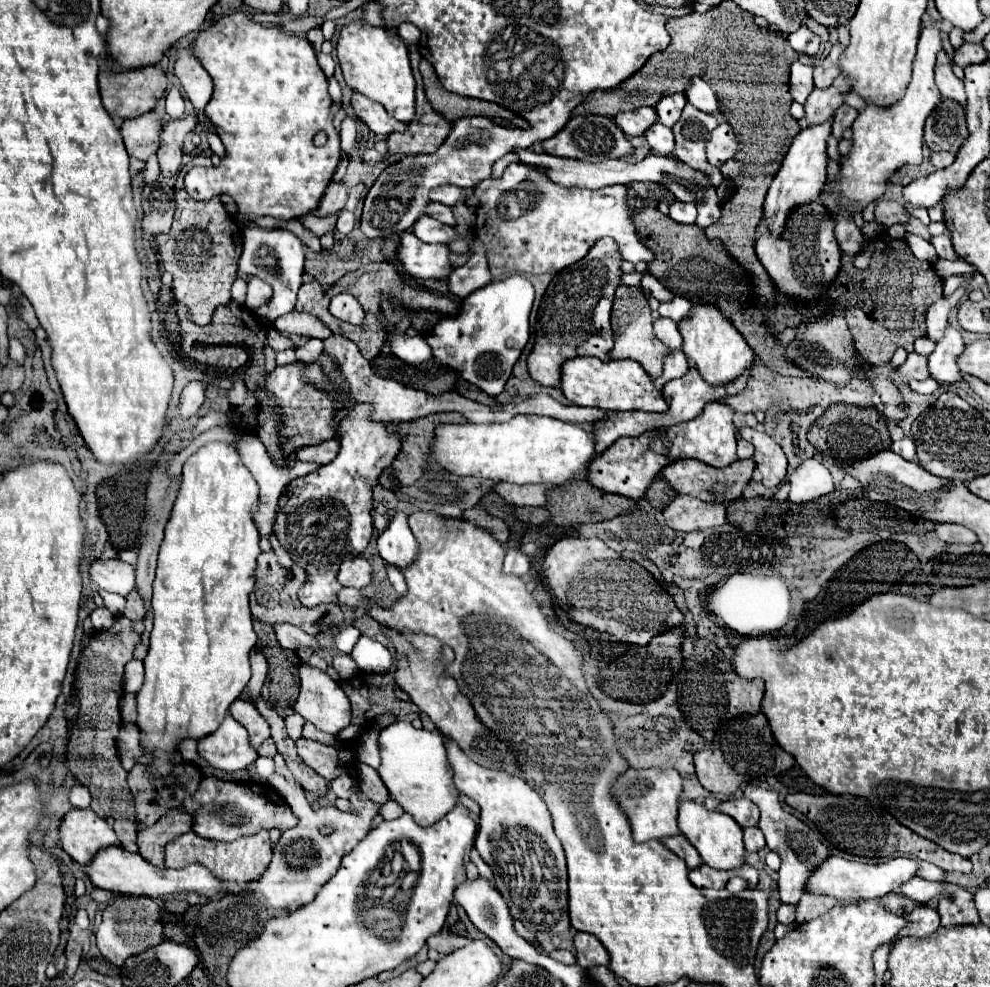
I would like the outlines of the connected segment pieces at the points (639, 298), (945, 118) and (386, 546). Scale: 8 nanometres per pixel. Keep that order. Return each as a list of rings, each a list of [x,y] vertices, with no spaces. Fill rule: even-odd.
[[[620,285],[616,289],[610,321],[612,321],[612,333],[614,333],[614,347],[610,351],[610,359],[638,361],[652,379],[658,377],[662,373],[662,355],[672,351],[672,349],[662,347],[662,343],[654,335],[654,331],[652,331],[652,311],[648,307],[648,301],[646,301],[644,293],[638,287]]]
[[[942,99],[924,127],[924,141],[932,151],[958,153],[962,141],[968,137],[966,109],[952,99]]]
[[[402,511],[394,515],[386,531],[378,537],[378,551],[388,565],[398,569],[406,569],[414,563],[418,555],[418,541],[414,539],[408,527],[408,517]]]

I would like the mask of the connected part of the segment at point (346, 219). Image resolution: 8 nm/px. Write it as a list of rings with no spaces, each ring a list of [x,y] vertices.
[[[342,211],[342,213],[338,215],[338,231],[340,231],[342,235],[348,235],[348,233],[352,231],[352,227],[354,227],[354,215],[348,213],[348,211]]]

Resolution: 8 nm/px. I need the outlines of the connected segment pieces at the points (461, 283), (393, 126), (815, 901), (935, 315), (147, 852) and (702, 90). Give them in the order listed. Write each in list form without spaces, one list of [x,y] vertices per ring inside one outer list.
[[[468,237],[468,243],[472,247],[472,257],[466,265],[454,269],[448,277],[448,287],[450,287],[450,293],[458,299],[464,299],[466,295],[470,295],[472,291],[484,287],[492,275],[488,271],[488,263],[486,263],[486,255],[482,251],[482,243],[476,239],[476,237]]]
[[[354,93],[354,95],[352,95],[352,107],[354,107],[354,113],[356,113],[356,115],[370,127],[370,131],[376,133],[376,135],[390,135],[390,133],[394,133],[394,131],[404,133],[404,131],[408,129],[406,123],[400,123],[400,121],[396,121],[394,117],[390,117],[380,103],[376,103],[376,101],[360,95],[360,93]]]
[[[806,893],[796,905],[796,923],[804,923],[826,913],[834,903],[856,903],[856,901],[834,901],[830,897],[812,897]]]
[[[966,286],[958,288],[954,294],[949,297],[942,297],[938,303],[934,303],[928,309],[926,315],[926,325],[928,325],[928,337],[938,343],[944,337],[946,321],[948,321],[948,311],[954,308],[963,298]]]
[[[172,809],[152,827],[138,831],[138,853],[156,867],[164,867],[164,847],[192,829],[192,817],[182,809]]]
[[[700,77],[690,79],[690,85],[686,87],[684,95],[686,95],[690,105],[698,107],[704,113],[718,113],[720,111],[720,105],[718,105],[718,99],[716,99],[714,91]]]

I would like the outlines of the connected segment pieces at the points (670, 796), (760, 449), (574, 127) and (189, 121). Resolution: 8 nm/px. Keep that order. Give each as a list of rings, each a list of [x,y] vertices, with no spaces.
[[[628,767],[624,775],[620,775],[612,785],[612,797],[618,801],[622,811],[628,817],[632,827],[632,837],[636,843],[644,843],[650,839],[662,839],[668,835],[678,835],[678,797],[682,793],[682,777],[676,769],[634,769]]]
[[[740,427],[740,435],[754,445],[754,463],[762,473],[762,483],[770,489],[776,489],[786,479],[786,455],[782,447],[764,431]]]
[[[576,115],[576,117],[572,117],[560,133],[542,141],[542,149],[548,155],[568,157],[568,159],[586,159],[590,163],[594,163],[594,161],[598,163],[604,159],[618,159],[618,157],[630,155],[634,151],[634,147],[630,145],[626,135],[616,127],[616,123],[608,117],[598,117],[598,115]]]
[[[182,117],[182,119],[174,119],[162,125],[160,131],[160,149],[158,149],[158,163],[160,163],[160,171],[162,175],[166,175],[168,179],[174,177],[180,171],[182,165],[182,147],[184,147],[184,139],[188,135],[188,131],[192,131],[196,127],[196,119],[194,117]]]

